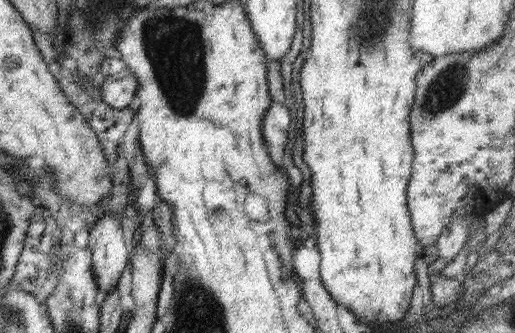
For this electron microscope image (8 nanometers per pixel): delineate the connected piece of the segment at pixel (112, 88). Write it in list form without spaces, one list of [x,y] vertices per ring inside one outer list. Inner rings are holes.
[[[129,69],[109,75],[102,85],[102,100],[115,109],[125,109],[135,99],[139,80]]]

